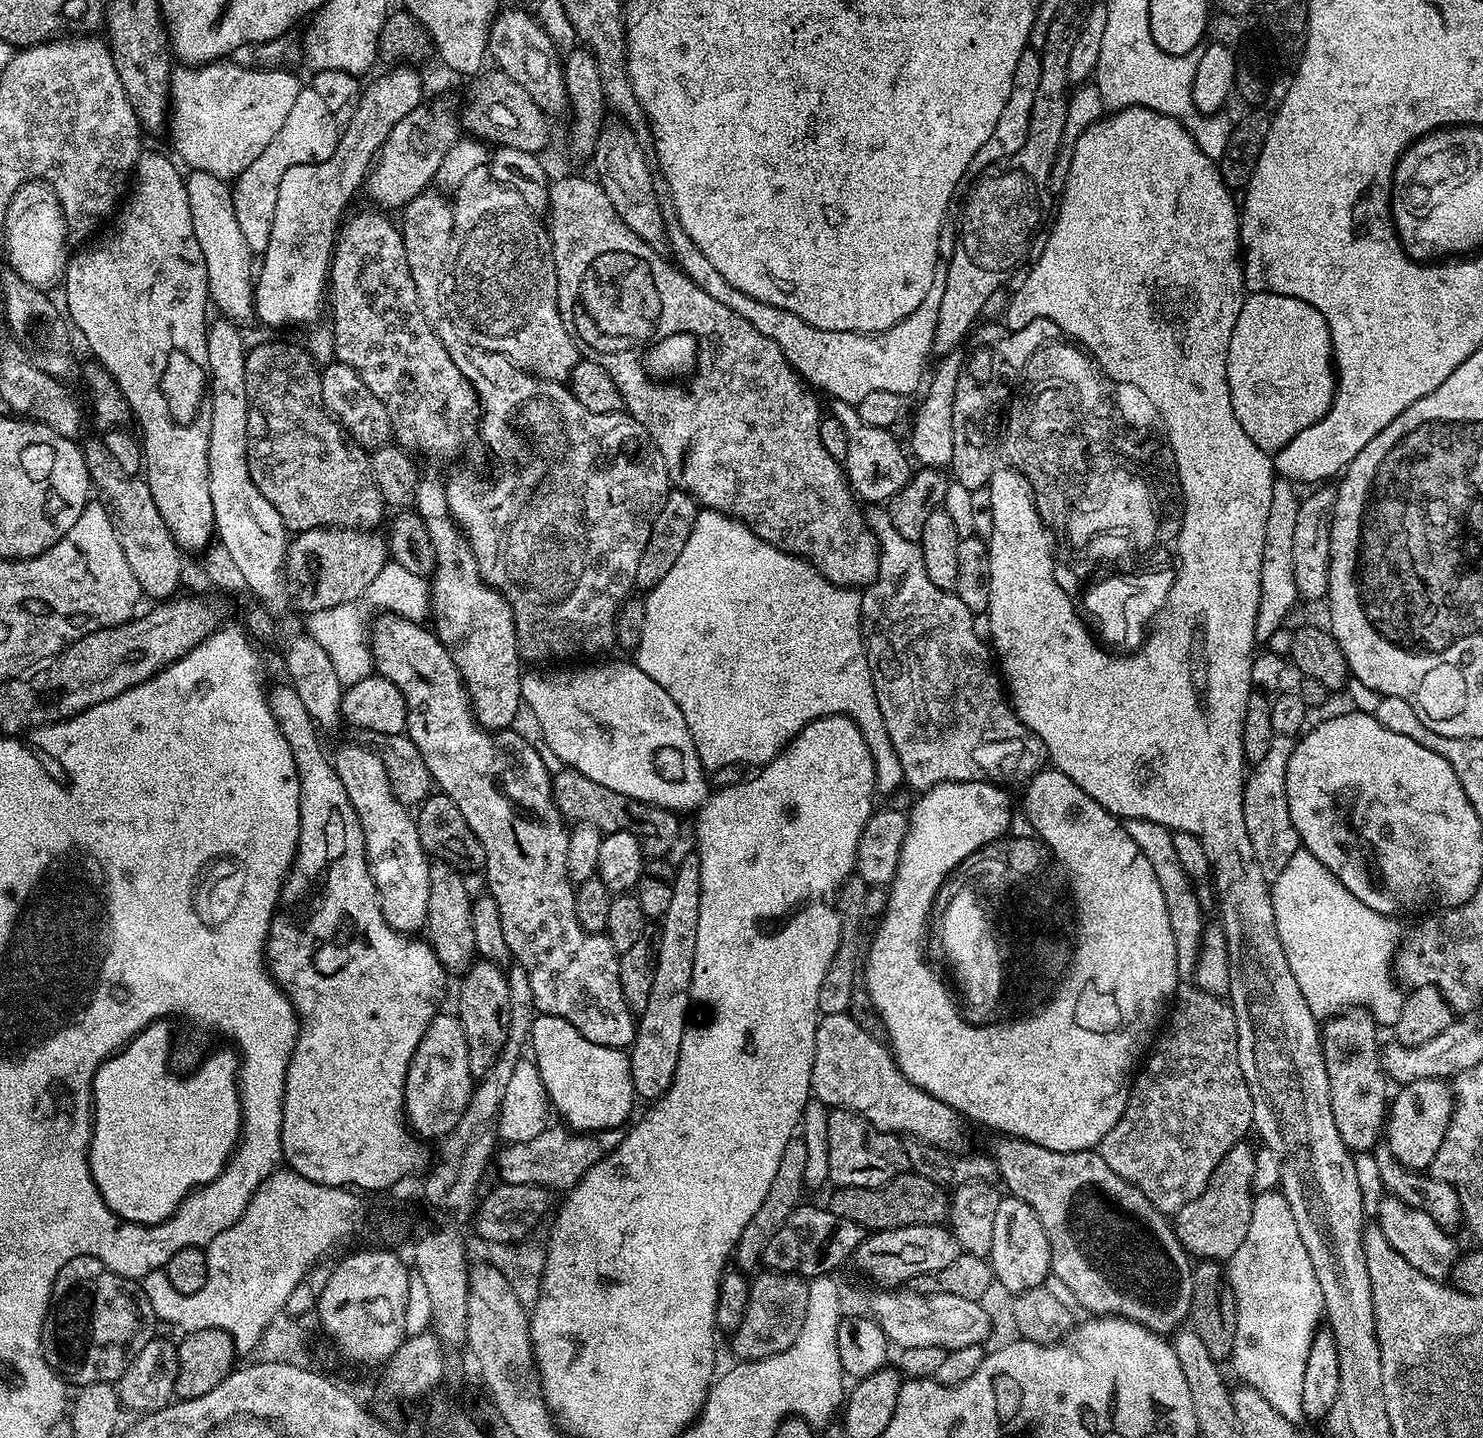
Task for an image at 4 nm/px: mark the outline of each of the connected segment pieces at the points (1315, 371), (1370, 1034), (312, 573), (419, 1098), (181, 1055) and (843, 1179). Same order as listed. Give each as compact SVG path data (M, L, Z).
M1249 293L1227 351L1227 385L1242 430L1263 452L1279 452L1302 430L1324 419L1335 400L1338 378L1325 316L1292 295Z
M1349 1008L1325 1019L1320 1041L1324 1047L1326 1078L1330 1082L1330 1110L1342 1142L1353 1153L1371 1153L1386 1132L1389 1081L1380 1066L1381 1045L1376 1045L1378 1025L1366 1008Z
M312 528L289 543L286 572L296 576L300 604L305 613L330 610L330 606L357 603L360 596L379 579L382 566L389 563L388 543L383 533L359 528Z
M438 1014L432 1019L430 1026L426 1026L426 1034L422 1034L422 1042L418 1042L418 1050L414 1050L414 1058L410 1058L410 1066L406 1070L404 1114L411 1131L428 1142L447 1136L466 1110L473 1087L474 1070L470 1066L470 1050L466 1050L466 1034L462 1030L459 1015Z
M174 1010L173 1016L168 1016L168 1011L162 1011L158 1018L162 1018L157 1025L163 1025L170 1030L170 1050L168 1051L168 1063L174 1069L172 1071L172 1080L192 1080L212 1056L220 1056L220 1052L228 1052L232 1056L232 1092L236 1092L236 1140L232 1140L232 1148L228 1148L228 1156L224 1156L224 1164L220 1164L220 1169L225 1172L227 1167L232 1165L232 1160L240 1156L240 1148L246 1146L247 1131L244 1125L246 1116L246 1065L248 1065L247 1056L244 1056L244 1047L240 1045L240 1040L227 1037L223 1029L216 1028L216 1024L207 1024L204 1020L199 1020L197 1016L192 1016L188 1012L179 1012Z
M834 1108L829 1116L829 1176L833 1185L877 1188L909 1171L908 1155L901 1137L878 1130L866 1118L846 1108Z

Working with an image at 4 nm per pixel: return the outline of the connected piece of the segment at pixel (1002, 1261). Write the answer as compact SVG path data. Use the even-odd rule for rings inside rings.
M1011 1194L1001 1195L998 1214L994 1214L994 1242L990 1253L992 1275L1009 1294L1041 1287L1052 1271L1052 1251L1042 1230L1042 1222L1026 1201Z

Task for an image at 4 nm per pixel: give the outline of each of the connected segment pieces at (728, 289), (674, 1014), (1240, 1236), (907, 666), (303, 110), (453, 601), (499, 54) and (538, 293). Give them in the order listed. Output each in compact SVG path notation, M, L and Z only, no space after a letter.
M667 190L659 193L658 206L662 212L664 239L668 242L668 252L680 271L685 272L698 286L702 286L702 290L706 290L710 298L734 310L738 318L746 318L746 322L750 322L754 330L766 334L766 338L774 338L774 342L782 346L786 358L792 363L797 374L813 389L821 388L822 391L829 392L833 401L841 400L857 406L866 394L873 393L874 390L889 391L908 398L916 387L919 389L925 383L926 373L930 368L928 359L933 359L934 356L932 351L934 330L938 330L938 312L942 310L942 290L946 290L947 263L941 262L934 266L934 282L930 286L930 294L922 298L922 306L918 306L914 314L902 318L902 322L890 326L885 332L861 334L822 330L790 314L790 310L758 302L758 298L750 298L750 294L742 294L742 290L730 286L730 282L726 282L726 278L722 278L718 270L714 270L714 265L706 258L706 254L698 250L698 242L694 242L694 238L690 238L690 234L682 230L682 222L678 222L672 196Z
M692 854L681 864L675 865L674 895L670 897L670 906L662 917L664 924L658 935L656 950L656 973L654 986L650 989L650 1002L644 1012L639 1013L636 1026L636 1041L630 1049L630 1070L637 1097L642 1101L655 1102L666 1094L672 1085L672 1079L678 1066L678 1058L682 1050L682 1034L690 1022L690 1001L692 999L692 971L694 970L694 942L698 938L698 906L702 898L702 870L700 869L699 855Z
M1241 1142L1232 1147L1218 1162L1218 1166L1212 1175L1212 1181L1194 1198L1194 1202L1186 1202L1174 1214L1174 1231L1180 1240L1189 1257L1201 1260L1215 1260L1217 1262L1227 1262L1231 1260L1234 1250L1242 1246L1246 1238L1246 1230L1250 1230L1250 1214L1252 1213L1252 1202L1254 1199L1254 1168L1257 1149L1251 1148L1248 1142Z
M880 510L880 512L874 513L873 516L869 515L866 523L873 534L876 535L876 543L880 545L880 565L878 566L876 579L872 581L870 586L865 587L862 592L862 610L860 611L862 647L866 653L866 663L872 667L878 706L884 715L886 730L890 734L890 742L902 762L905 785L909 789L911 787L916 788L915 791L917 793L927 792L928 789L944 782L966 782L967 780L986 780L990 784L999 784L1001 786L1009 786L1008 784L1027 785L1032 777L1045 771L1046 765L1049 763L1048 751L1042 742L1042 738L1034 735L1016 717L1016 712L1013 710L1009 697L1006 695L1001 673L994 663L993 653L990 651L989 645L985 641L984 645L980 641L979 634L976 633L976 624L972 621L975 620L974 614L968 609L966 602L962 602L962 598L956 596L955 591L939 589L930 580L930 576L926 572L926 562L923 561L923 550L920 549L919 543L910 538L902 538L902 534L898 534L898 530L894 530L887 511Z
M311 86L303 87L274 139L238 176L232 186L232 201L238 226L245 235L247 246L254 254L262 254L269 245L270 231L274 224L274 209L277 206L278 187L282 177L293 166L314 164L330 158L337 148L340 124L335 120L335 111L321 99Z
M421 475L416 486L416 503L414 510L426 522L426 534L430 534L430 542L434 542L436 551L436 570L430 577L432 594L431 619L436 619L434 631L436 637L446 646L450 658L454 658L454 666L458 666L460 676L464 680L464 689L468 692L468 700L472 704L472 715L480 723L480 727L490 732L508 730L513 727L516 715L522 709L520 695L520 677L522 661L520 652L516 649L516 619L512 613L510 602L487 584L482 578L478 558L474 558L474 550L468 545L468 540L460 530L455 518L450 512L446 500L445 481L436 476Z
M507 8L497 12L496 19L492 22L492 29L488 35L488 51L491 59L496 59L497 66L504 71L501 73L507 79L513 80L518 86L522 86L522 90L526 90L526 94L530 94L530 98L534 98L534 102L538 102L538 106L544 113L555 118L560 111L565 111L568 108L568 91L564 81L562 52L531 11L528 13L523 12L520 8Z
M488 166L470 170L470 174L466 174L466 178L462 178L462 182L456 185L454 195L456 200L454 196L450 288L452 284L456 291L456 308L461 316L459 319L464 319L476 331L476 336L480 339L477 340L479 347L484 351L508 362L513 360L518 367L528 371L525 373L541 380L567 381L582 357L558 310L558 278L549 229L536 221L537 213L518 190L494 180Z

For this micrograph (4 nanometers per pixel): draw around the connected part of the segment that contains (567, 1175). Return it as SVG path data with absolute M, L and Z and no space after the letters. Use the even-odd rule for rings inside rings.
M549 1126L530 1142L509 1144L495 1157L494 1168L505 1184L533 1184L539 1188L567 1190L584 1177L586 1170L600 1161L602 1149L595 1135L573 1134L567 1127Z

